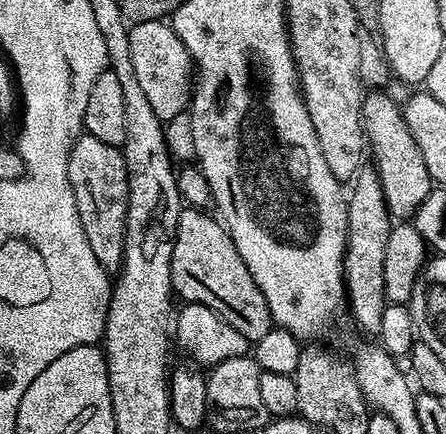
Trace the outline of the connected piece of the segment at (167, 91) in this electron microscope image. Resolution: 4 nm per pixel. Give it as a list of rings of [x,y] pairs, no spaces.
[[[164,20],[139,21],[132,26],[131,37],[134,51],[135,69],[139,81],[151,107],[155,107],[155,115],[159,115],[162,122],[169,123],[172,117],[188,110],[191,98],[195,93],[195,62],[188,46],[173,30],[172,24]]]

